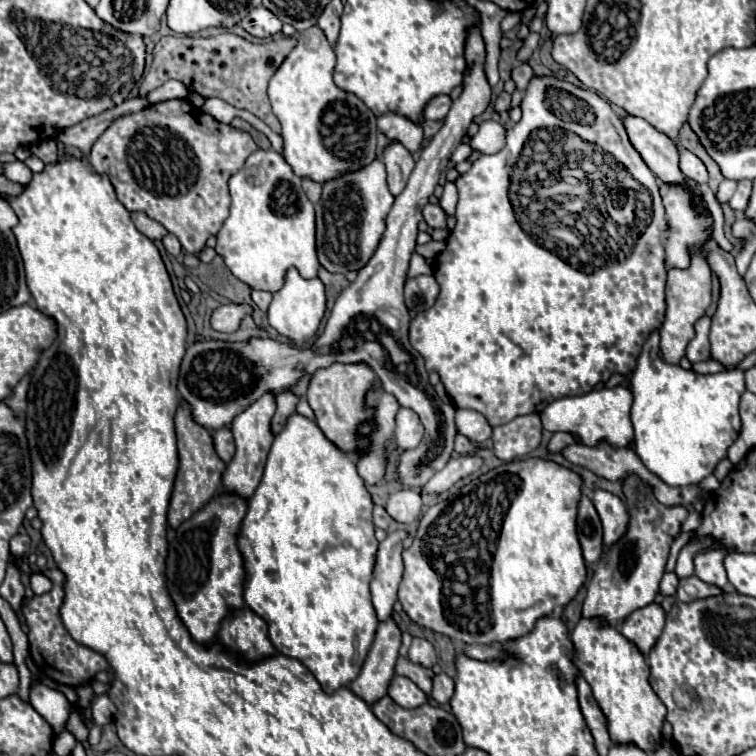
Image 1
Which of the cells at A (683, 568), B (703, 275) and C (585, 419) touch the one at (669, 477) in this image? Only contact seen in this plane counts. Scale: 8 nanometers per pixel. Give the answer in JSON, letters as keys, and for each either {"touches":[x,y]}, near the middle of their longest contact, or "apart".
{"A":"apart","B":{"touches":[659,341]},"C":{"touches":[630,415]}}

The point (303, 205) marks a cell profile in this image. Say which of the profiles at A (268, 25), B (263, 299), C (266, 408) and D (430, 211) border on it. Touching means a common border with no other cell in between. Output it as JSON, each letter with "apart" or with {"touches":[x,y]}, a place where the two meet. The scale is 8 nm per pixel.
{"A":"apart","B":{"touches":[262,290]},"C":"apart","D":"apart"}

